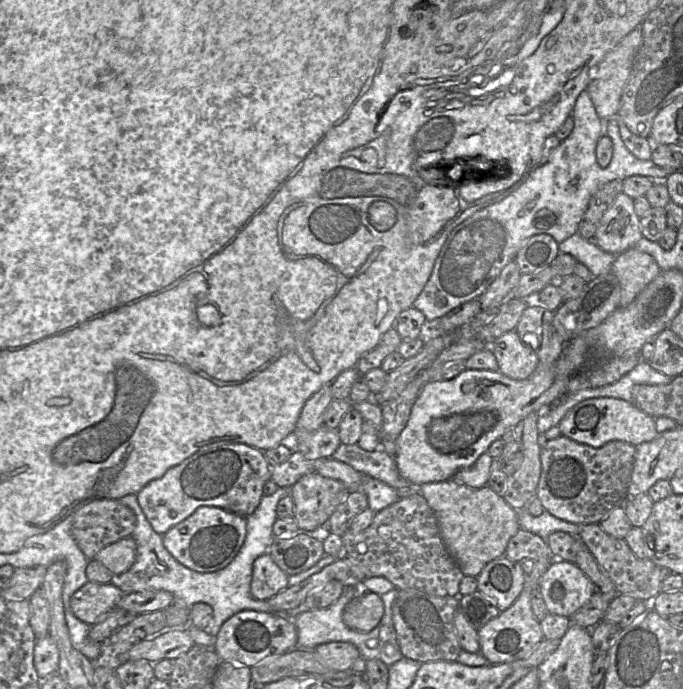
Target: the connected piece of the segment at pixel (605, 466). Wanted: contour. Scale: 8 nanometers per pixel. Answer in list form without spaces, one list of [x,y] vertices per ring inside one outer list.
[[[561,435],[548,440],[540,449],[541,475],[537,497],[545,510],[555,517],[575,524],[592,524],[602,521],[613,509],[624,506],[632,477],[636,446],[624,441],[611,441],[599,448],[578,443]]]

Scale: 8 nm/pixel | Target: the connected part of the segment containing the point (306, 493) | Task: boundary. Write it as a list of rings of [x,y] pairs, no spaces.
[[[315,471],[302,476],[290,489],[290,496],[294,503],[294,518],[299,530],[318,532],[321,539],[323,534],[330,533],[327,530],[327,521],[350,491],[342,482],[321,476]]]

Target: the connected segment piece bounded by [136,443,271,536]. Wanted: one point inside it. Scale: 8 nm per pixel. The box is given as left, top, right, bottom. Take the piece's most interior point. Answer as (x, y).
(231, 476)

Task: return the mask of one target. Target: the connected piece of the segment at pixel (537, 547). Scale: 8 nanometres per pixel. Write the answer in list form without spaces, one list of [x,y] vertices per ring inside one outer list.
[[[519,529],[509,540],[505,550],[505,556],[517,562],[528,558],[533,561],[551,560],[553,555],[547,541],[525,529]]]

